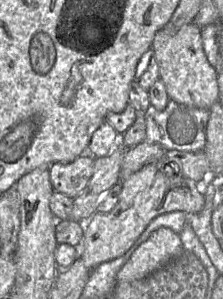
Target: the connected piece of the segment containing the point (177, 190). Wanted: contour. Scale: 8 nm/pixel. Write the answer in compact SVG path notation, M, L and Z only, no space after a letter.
M155 162L145 165L121 182L118 203L110 212L95 212L85 223L79 258L90 271L101 263L124 255L155 217L173 211L187 215L202 211L205 197L198 191L196 182L181 173L177 162L172 162L170 168L173 173L167 175L157 168Z

